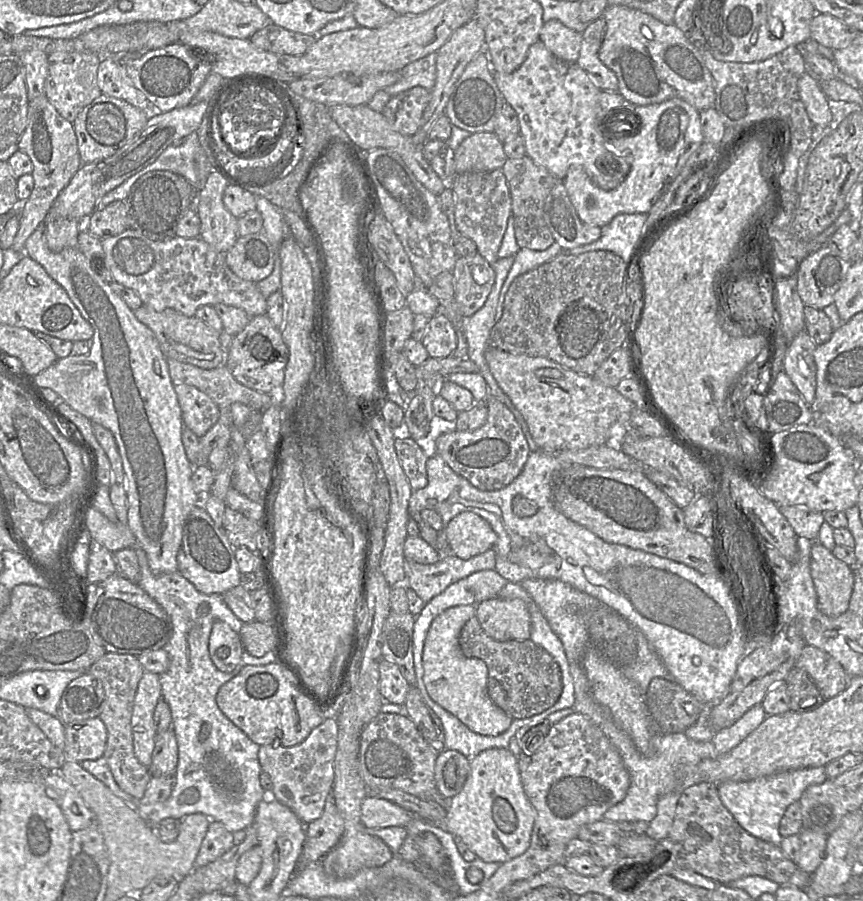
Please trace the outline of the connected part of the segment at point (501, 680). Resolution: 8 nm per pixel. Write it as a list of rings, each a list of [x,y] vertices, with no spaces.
[[[475,615],[463,626],[459,645],[466,657],[485,662],[488,669],[487,694],[512,719],[539,714],[558,700],[563,686],[560,667],[546,650],[531,639],[496,641],[485,633]]]

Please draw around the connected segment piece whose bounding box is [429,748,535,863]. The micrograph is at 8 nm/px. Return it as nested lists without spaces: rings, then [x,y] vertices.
[[[489,748],[470,762],[470,770],[461,791],[445,805],[447,816],[443,823],[429,822],[459,837],[484,862],[504,863],[521,855],[530,844],[535,810],[528,800],[520,778],[517,757],[508,748]]]

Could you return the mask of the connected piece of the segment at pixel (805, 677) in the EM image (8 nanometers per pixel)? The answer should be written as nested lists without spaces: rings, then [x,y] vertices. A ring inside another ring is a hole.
[[[793,668],[784,682],[790,697],[790,711],[809,712],[825,702],[809,674],[803,669]]]

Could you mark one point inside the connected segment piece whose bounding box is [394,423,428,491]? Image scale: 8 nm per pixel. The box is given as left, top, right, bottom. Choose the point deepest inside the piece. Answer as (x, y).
(413, 459)

